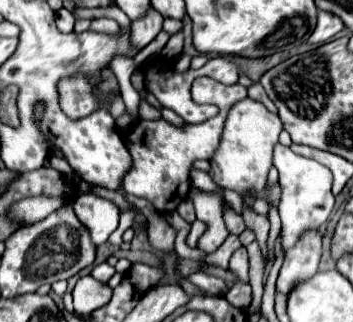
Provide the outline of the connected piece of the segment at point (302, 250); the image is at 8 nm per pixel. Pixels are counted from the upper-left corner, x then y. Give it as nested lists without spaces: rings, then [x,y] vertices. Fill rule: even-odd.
[[[319,229],[315,231],[305,231],[299,237],[299,243],[295,247],[285,251],[285,261],[277,279],[277,289],[283,293],[289,293],[295,285],[295,281],[309,279],[317,271],[321,257],[321,233]]]

